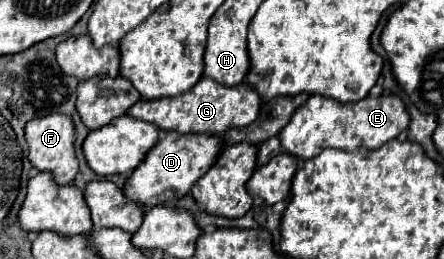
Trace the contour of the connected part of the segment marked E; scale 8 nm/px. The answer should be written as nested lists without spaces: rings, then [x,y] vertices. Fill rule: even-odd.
[[[311,95],[309,101],[295,111],[287,127],[283,127],[279,139],[287,153],[299,159],[311,159],[329,147],[345,149],[345,151],[359,149],[359,147],[377,149],[387,141],[395,139],[401,131],[405,131],[409,127],[409,121],[411,121],[409,111],[397,95],[367,97],[363,101],[355,101],[353,105],[345,105],[331,97]]]

